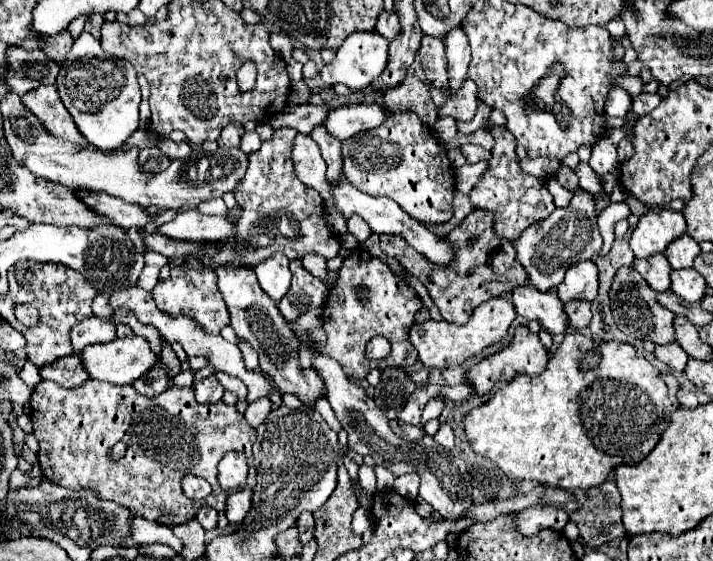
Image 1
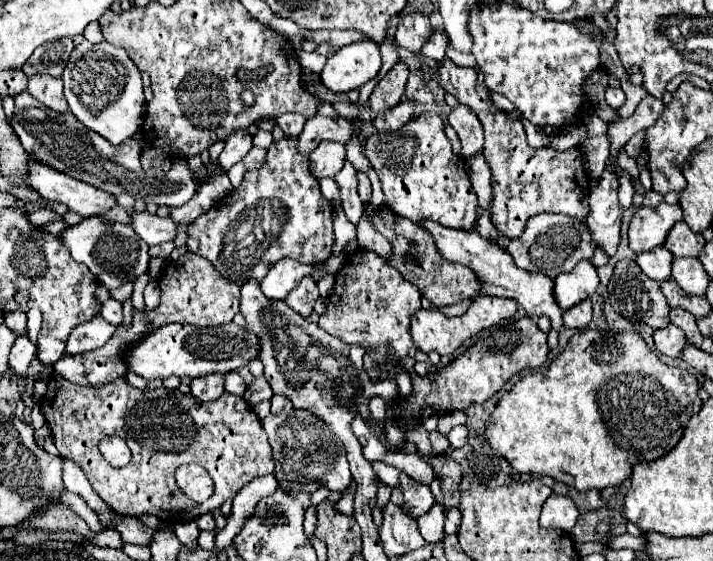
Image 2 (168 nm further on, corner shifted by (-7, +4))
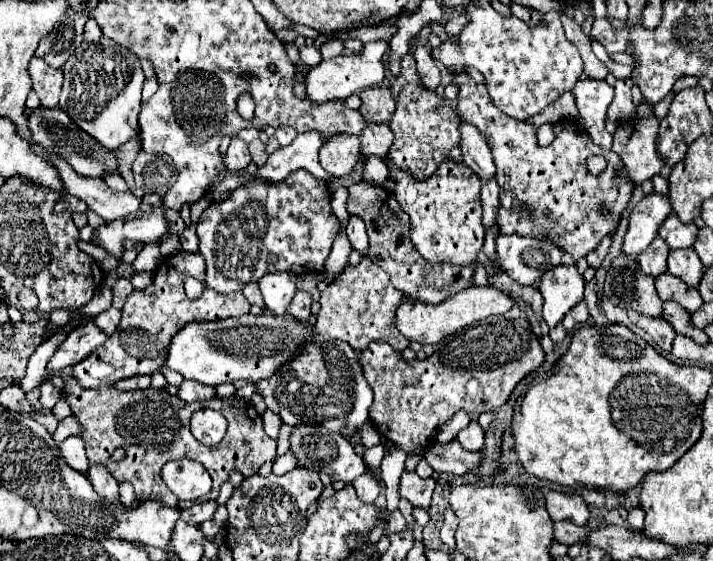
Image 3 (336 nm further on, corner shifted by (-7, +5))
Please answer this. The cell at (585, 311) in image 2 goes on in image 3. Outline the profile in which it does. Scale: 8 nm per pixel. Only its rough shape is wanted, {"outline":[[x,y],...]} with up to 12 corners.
{"outline":[[579,302],[567,318],[563,318],[565,330],[575,330],[589,320],[585,302]]}

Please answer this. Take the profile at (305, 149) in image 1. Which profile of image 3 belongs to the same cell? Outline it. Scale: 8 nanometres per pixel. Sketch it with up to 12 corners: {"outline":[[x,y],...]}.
{"outline":[[331,136],[319,152],[321,166],[333,176],[353,170],[359,138]]}

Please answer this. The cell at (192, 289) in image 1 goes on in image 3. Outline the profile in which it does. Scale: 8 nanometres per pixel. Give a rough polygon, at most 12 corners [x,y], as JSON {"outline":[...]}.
{"outline":[[175,252],[127,296],[117,330],[73,366],[81,388],[163,368],[183,322],[243,316],[241,292],[205,286],[199,252]]}

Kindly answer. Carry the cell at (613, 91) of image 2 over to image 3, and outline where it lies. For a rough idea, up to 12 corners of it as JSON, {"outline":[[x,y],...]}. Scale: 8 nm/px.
{"outline":[[581,74],[573,94],[593,142],[611,150],[605,112],[615,96],[605,80]]}

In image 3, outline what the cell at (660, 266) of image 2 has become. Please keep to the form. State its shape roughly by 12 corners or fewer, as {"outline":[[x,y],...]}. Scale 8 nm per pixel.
{"outline":[[657,236],[637,256],[643,274],[667,272],[667,244]]}

